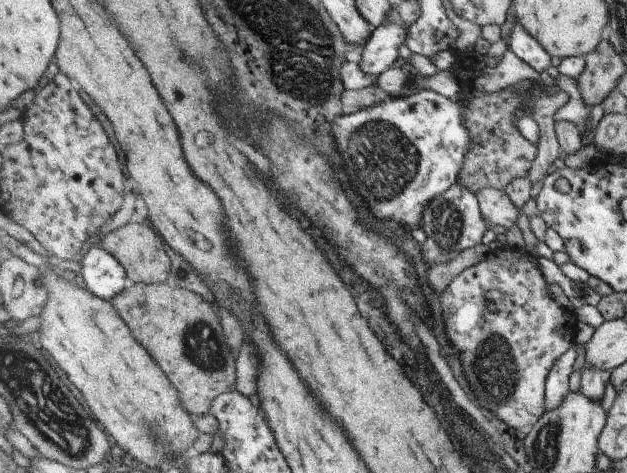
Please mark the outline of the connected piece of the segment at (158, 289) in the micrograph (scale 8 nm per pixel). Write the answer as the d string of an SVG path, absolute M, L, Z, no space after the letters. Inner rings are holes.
M135 282L109 302L126 320L137 340L155 356L155 360L159 360L192 415L211 413L214 400L235 389L235 356L227 344L217 312L205 298L191 290L171 288L166 283Z

